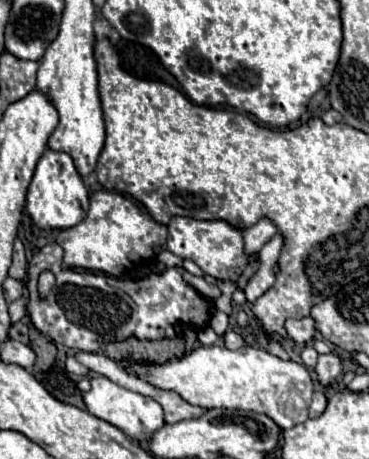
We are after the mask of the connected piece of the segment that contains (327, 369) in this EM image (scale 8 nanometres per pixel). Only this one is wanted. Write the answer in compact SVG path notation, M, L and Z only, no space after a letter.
M325 354L325 356L319 356L319 362L315 366L315 372L317 372L317 382L327 388L337 376L343 374L343 362L337 354Z

